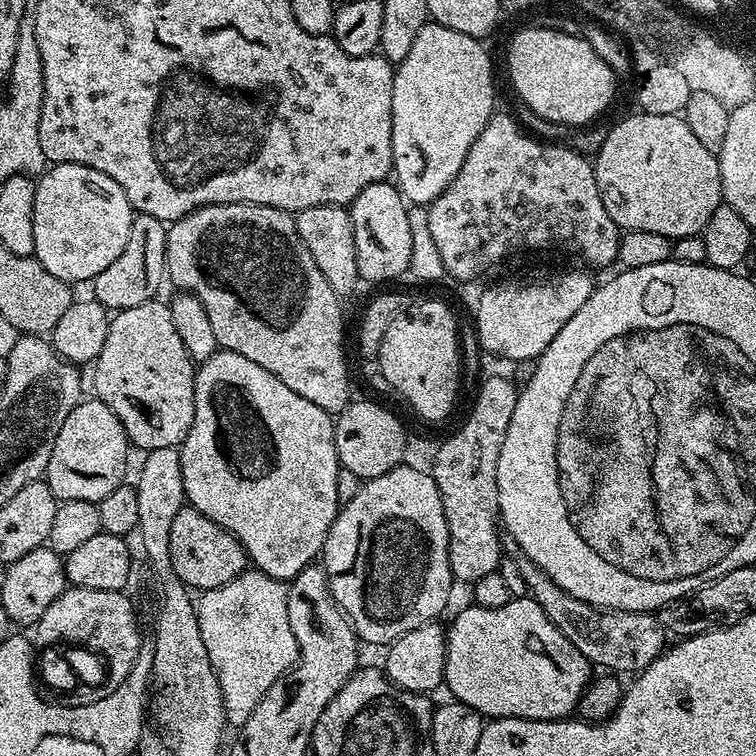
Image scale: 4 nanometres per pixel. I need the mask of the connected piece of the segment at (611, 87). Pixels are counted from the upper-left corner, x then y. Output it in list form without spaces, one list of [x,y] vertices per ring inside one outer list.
[[[524,26],[508,48],[508,76],[512,79],[517,94],[520,95],[519,99],[526,106],[530,106],[534,113],[549,119],[550,122],[571,126],[587,125],[604,114],[608,103],[616,96],[616,83],[618,83],[618,77],[591,49],[583,35],[571,36],[558,30],[538,29],[531,26]]]

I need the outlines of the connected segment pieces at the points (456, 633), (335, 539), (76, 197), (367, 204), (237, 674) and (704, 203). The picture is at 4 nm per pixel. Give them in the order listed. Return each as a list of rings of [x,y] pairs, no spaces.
[[[523,594],[506,602],[506,606],[471,607],[462,609],[446,628],[448,649],[444,684],[456,695],[453,697],[485,718],[513,716],[555,722],[571,717],[593,678],[594,665],[550,622],[542,606],[530,595]]]
[[[401,466],[391,468],[386,474],[382,474],[373,480],[363,481],[358,494],[354,494],[354,498],[350,498],[350,502],[343,504],[340,511],[336,513],[334,522],[326,534],[326,542],[322,553],[322,567],[328,576],[328,585],[338,602],[338,606],[348,615],[348,621],[352,623],[352,628],[357,637],[365,645],[368,643],[387,646],[402,634],[406,634],[423,624],[435,621],[439,617],[436,615],[447,606],[448,599],[452,596],[454,581],[450,570],[450,562],[448,561],[448,531],[446,530],[446,514],[442,510],[442,494],[438,494],[438,486],[434,482],[431,471],[424,469],[423,472],[420,468]]]
[[[53,164],[36,180],[34,190],[34,255],[38,262],[54,278],[66,280],[69,284],[79,285],[79,280],[90,282],[110,262],[126,250],[126,238],[130,238],[130,226],[134,209],[122,194],[122,186],[114,182],[114,178],[106,178],[98,170],[94,170],[85,164]]]
[[[381,182],[366,186],[348,208],[350,222],[354,228],[354,254],[358,260],[361,281],[384,284],[405,275],[410,266],[410,220],[409,205],[399,188],[392,182]]]
[[[246,570],[238,574],[238,578],[226,582],[226,586],[212,589],[210,599],[210,651],[222,690],[224,719],[229,725],[239,726],[250,718],[269,686],[298,659],[296,639],[286,618],[288,584],[265,572]]]
[[[637,111],[635,115],[615,121],[606,142],[594,156],[596,181],[606,214],[610,214],[616,227],[624,232],[651,230],[654,234],[667,236],[671,241],[683,236],[701,235],[706,222],[710,222],[710,214],[714,214],[722,203],[717,153],[706,150],[706,146],[698,142],[690,126],[686,126],[683,115],[646,114],[642,111]]]

